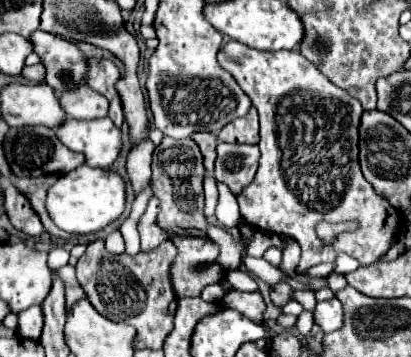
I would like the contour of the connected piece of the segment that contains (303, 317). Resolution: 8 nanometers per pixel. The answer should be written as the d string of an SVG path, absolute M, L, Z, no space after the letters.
M304 310L298 317L297 330L300 333L300 335L307 336L311 331L313 324L313 314L311 312L307 312L306 310Z

